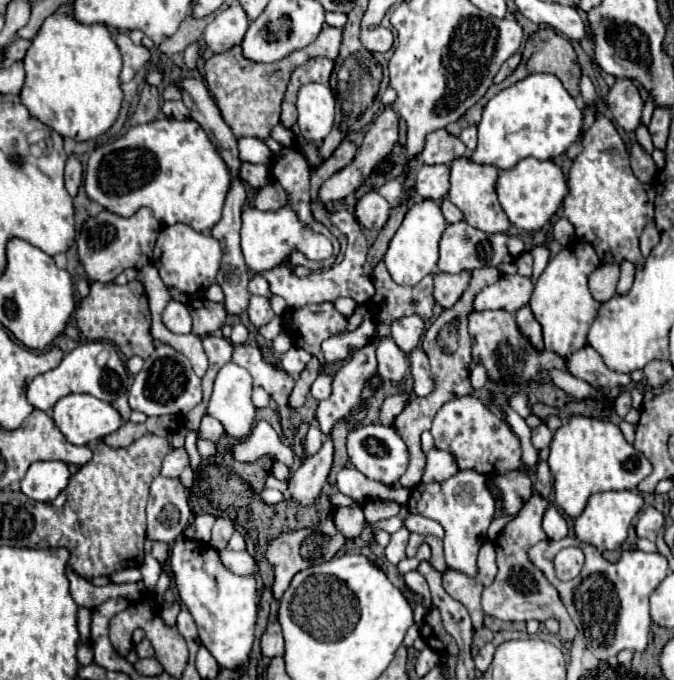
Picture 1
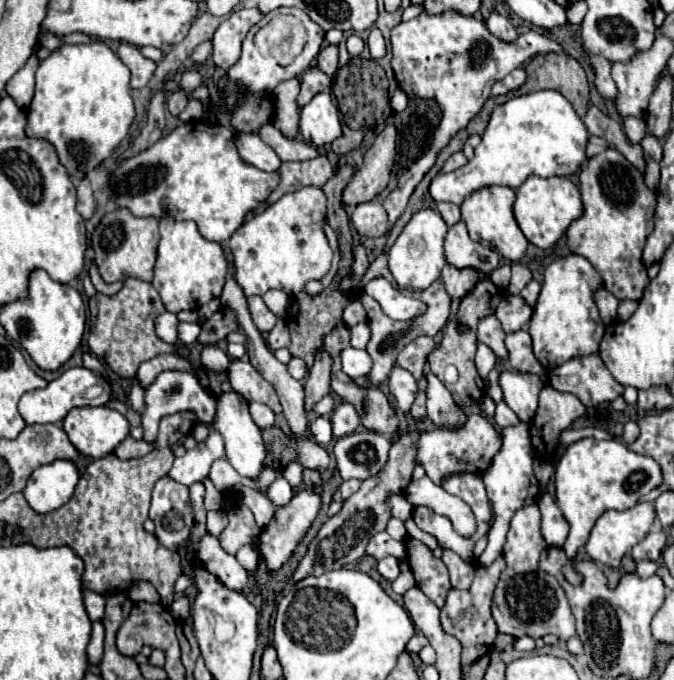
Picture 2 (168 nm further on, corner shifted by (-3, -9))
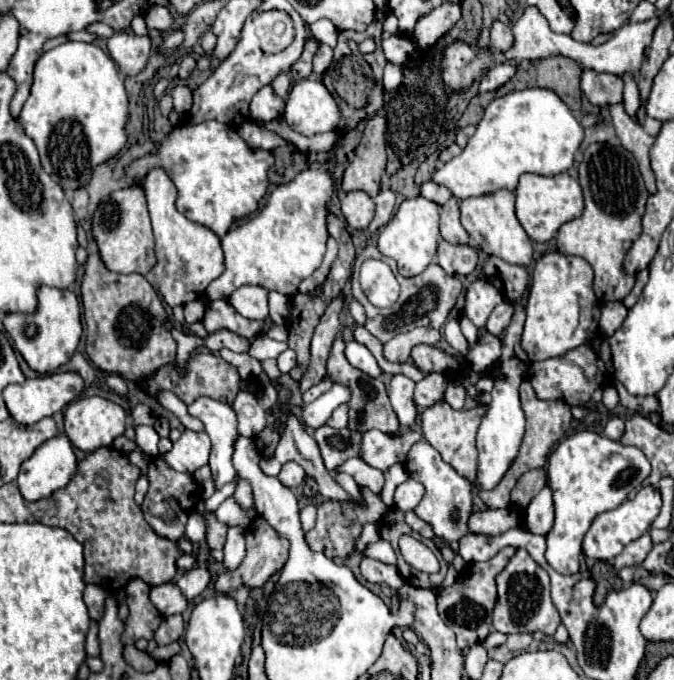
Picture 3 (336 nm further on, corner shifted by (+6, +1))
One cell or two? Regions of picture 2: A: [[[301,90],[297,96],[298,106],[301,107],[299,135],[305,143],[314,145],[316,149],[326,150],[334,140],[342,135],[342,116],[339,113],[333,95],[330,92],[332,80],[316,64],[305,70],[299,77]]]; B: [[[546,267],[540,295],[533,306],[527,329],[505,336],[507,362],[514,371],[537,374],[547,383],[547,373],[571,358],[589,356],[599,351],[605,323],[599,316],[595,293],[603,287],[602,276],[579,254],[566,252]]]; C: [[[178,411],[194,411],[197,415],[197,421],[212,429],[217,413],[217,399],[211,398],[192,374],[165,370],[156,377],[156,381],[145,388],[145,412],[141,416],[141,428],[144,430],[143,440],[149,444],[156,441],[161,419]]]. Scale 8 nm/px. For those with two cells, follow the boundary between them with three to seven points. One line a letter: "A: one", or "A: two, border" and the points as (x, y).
A: two, border (329, 91), (316, 93), (301, 107)
B: two, border (527, 329), (533, 356), (547, 372)
C: one

